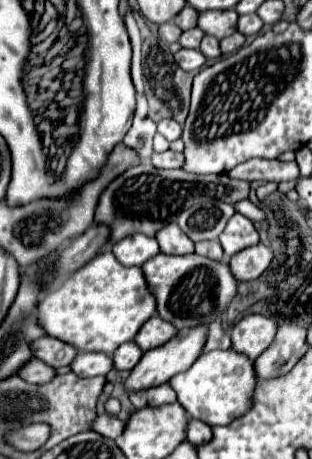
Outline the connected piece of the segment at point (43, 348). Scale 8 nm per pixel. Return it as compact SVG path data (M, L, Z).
M43 335L41 339L35 339L31 343L31 351L33 351L33 357L41 359L43 363L47 363L51 367L69 365L73 361L73 357L77 355L75 347L71 347L67 343L61 343L55 337L49 337L49 335Z

